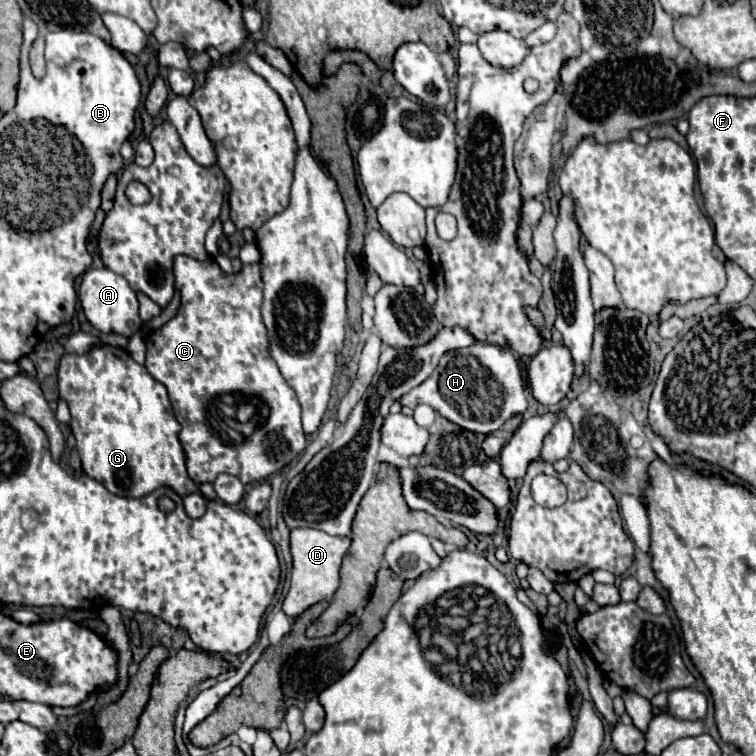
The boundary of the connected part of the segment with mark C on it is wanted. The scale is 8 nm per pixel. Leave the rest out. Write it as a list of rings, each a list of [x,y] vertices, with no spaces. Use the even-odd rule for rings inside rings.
[[[180,255],[174,261],[174,275],[176,287],[182,293],[182,305],[174,319],[150,333],[148,339],[152,343],[146,343],[146,369],[156,381],[166,387],[172,401],[174,415],[182,427],[178,439],[186,455],[188,475],[196,485],[214,483],[214,479],[222,473],[236,475],[242,483],[266,479],[302,453],[302,449],[306,447],[306,435],[300,423],[300,403],[296,399],[296,393],[284,381],[278,365],[268,351],[270,343],[260,313],[264,299],[260,265],[244,265],[240,273],[226,275],[214,259],[196,261],[192,257]],[[224,393],[244,395],[242,403],[250,403],[246,401],[246,397],[254,397],[254,415],[248,417],[248,421],[224,415],[224,411],[220,409],[220,397]]]

